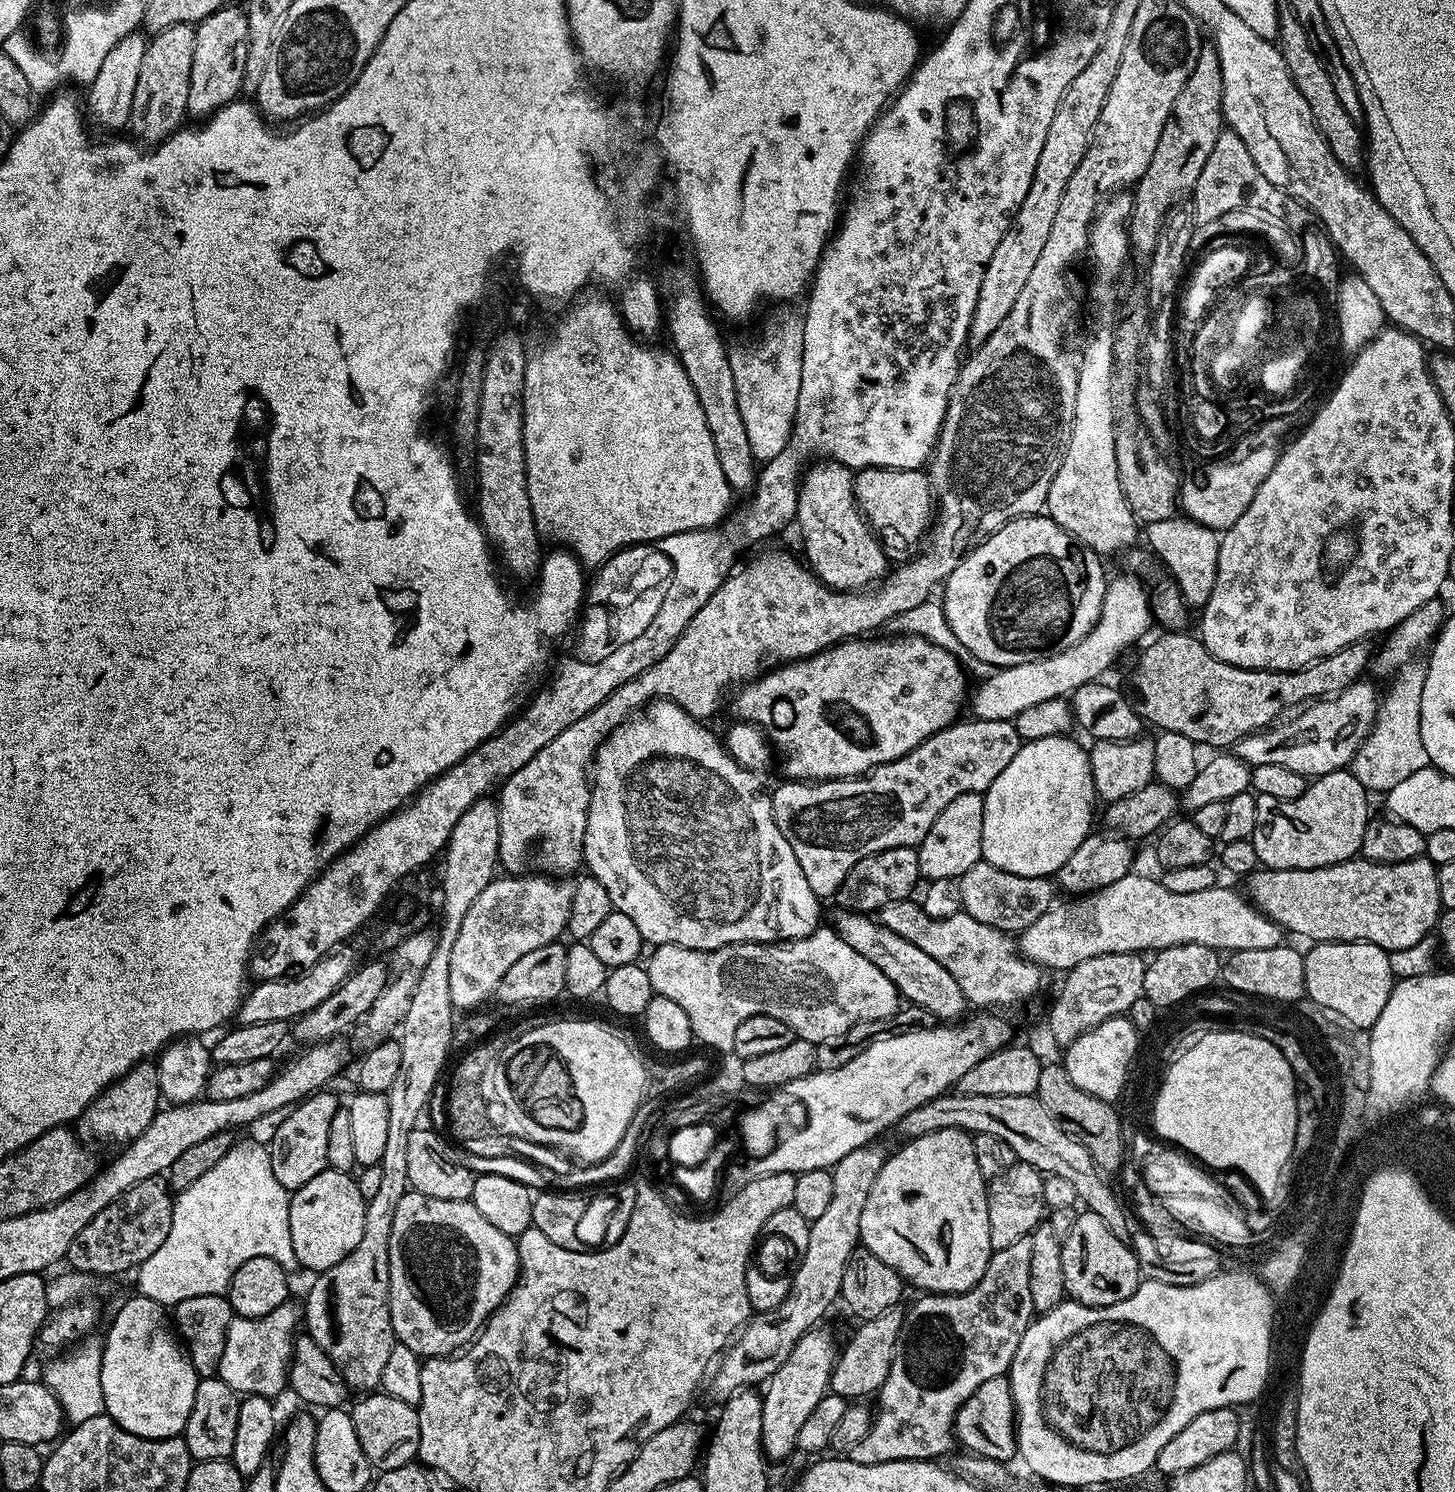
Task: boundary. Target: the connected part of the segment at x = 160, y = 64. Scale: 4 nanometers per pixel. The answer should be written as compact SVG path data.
M191 24L170 26L149 39L128 119L128 128L133 132L131 135L141 145L158 145L185 123L190 94L190 62L194 62L195 41L196 30Z

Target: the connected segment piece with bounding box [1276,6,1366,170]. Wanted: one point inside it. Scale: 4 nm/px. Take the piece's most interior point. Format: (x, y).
(1344, 135)

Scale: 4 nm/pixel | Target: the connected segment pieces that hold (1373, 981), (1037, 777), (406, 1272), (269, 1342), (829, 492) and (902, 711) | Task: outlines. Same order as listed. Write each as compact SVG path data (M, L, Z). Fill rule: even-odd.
M1316 942L1304 952L1304 991L1325 1013L1341 1016L1353 1028L1371 1029L1390 998L1393 957L1373 944Z
M1071 735L1054 738L1038 738L1021 743L1018 754L1014 754L1010 766L994 778L994 782L983 793L981 857L987 864L998 866L1010 874L1023 876L1055 877L1056 872L1082 846L1082 842L1093 831L1092 811L1098 805L1094 790L1094 778L1088 761L1088 748L1072 740Z
M405 1192L390 1230L390 1322L397 1341L421 1358L450 1356L475 1341L488 1317L507 1300L520 1276L516 1240L486 1222L471 1200L430 1198Z
M289 1302L278 1306L278 1310L270 1310L262 1318L246 1318L236 1316L230 1322L226 1330L226 1346L222 1350L222 1362L220 1363L219 1379L226 1382L238 1394L244 1396L267 1396L276 1398L280 1391L285 1391L288 1382L288 1366L292 1362L292 1346L294 1337L302 1324L302 1312L295 1303Z
M835 458L817 459L803 473L796 503L795 523L800 524L804 531L807 567L816 573L822 583L841 592L867 589L868 583L875 585L886 575L884 546L877 540L875 532L870 530L860 505L853 497L853 479L853 469L845 468Z
M892 634L889 640L872 640L876 638L853 638L842 640L839 644L832 645L822 652L816 652L812 656L807 656L802 660L794 660L787 664L773 667L756 677L749 680L735 693L736 701L732 708L736 711L735 719L740 722L756 724L763 730L764 735L774 745L775 751L784 755L784 772L789 781L792 782L819 782L821 780L846 780L853 776L863 776L872 771L879 764L889 764L898 758L910 754L925 740L934 734L938 734L943 728L957 723L961 715L960 707L965 707L966 697L969 695L969 677L966 675L965 665L959 656L950 653L927 640L922 636Z

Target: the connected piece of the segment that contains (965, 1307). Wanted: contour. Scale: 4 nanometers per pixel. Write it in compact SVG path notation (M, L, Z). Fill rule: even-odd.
M1030 1236L1018 1238L1018 1242L1013 1242L1011 1246L1006 1246L1006 1250L998 1250L992 1253L982 1278L970 1290L955 1294L924 1294L919 1297L921 1300L914 1301L910 1306L907 1305L904 1321L894 1346L888 1380L878 1393L880 1409L875 1409L869 1432L860 1442L849 1449L846 1453L847 1459L854 1462L862 1462L863 1464L877 1464L878 1462L894 1462L897 1464L899 1460L931 1460L936 1462L944 1458L940 1456L946 1455L947 1452L953 1451L952 1453L955 1453L957 1451L958 1441L954 1429L958 1410L966 1402L966 1398L970 1398L970 1394L974 1394L974 1390L978 1390L978 1386L982 1386L982 1382L990 1382L990 1378L998 1378L1007 1373L1008 1367L1012 1365L1014 1354L1018 1350L1018 1342L1022 1338L1022 1334L1026 1334L1029 1324L1034 1319L1034 1309L1030 1302L1030 1257Z

